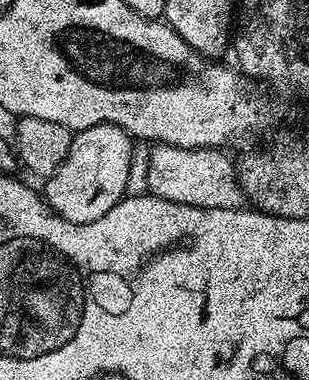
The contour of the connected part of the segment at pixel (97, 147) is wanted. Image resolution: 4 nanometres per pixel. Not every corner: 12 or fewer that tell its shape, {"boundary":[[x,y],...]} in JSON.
{"boundary":[[118,124],[76,133],[44,181],[67,222],[127,195],[135,144]]}

